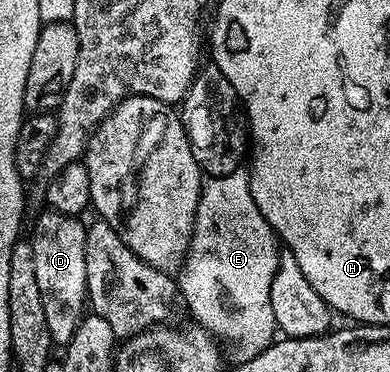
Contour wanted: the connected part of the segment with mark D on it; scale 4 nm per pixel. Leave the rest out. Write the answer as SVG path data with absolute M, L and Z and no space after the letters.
M42 209L33 226L33 251L35 252L35 280L39 283L39 296L43 296L43 316L47 319L47 332L58 347L68 346L75 328L87 310L85 289L85 231L86 223L80 217Z

